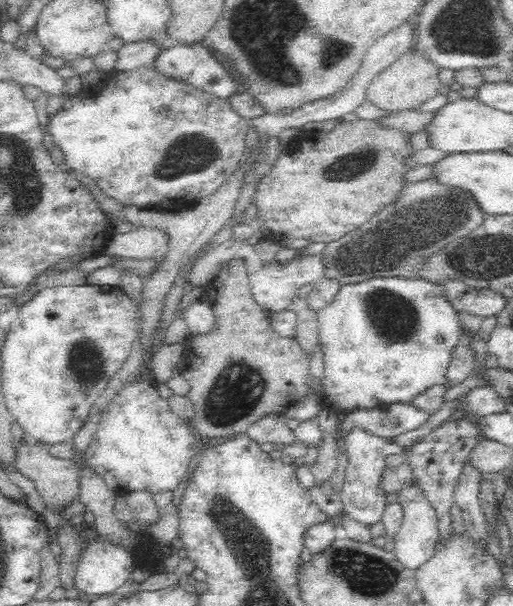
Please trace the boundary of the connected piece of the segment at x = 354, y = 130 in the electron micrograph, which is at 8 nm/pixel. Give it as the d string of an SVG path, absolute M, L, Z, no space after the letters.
M381 119L342 120L336 128L325 133L319 127L299 130L297 137L283 145L282 154L270 174L262 177L253 203L259 212L254 224L268 227L278 237L306 238L312 242L332 242L371 221L371 218L390 205L407 185L407 173L415 169L417 150L411 145L411 132L390 126Z

